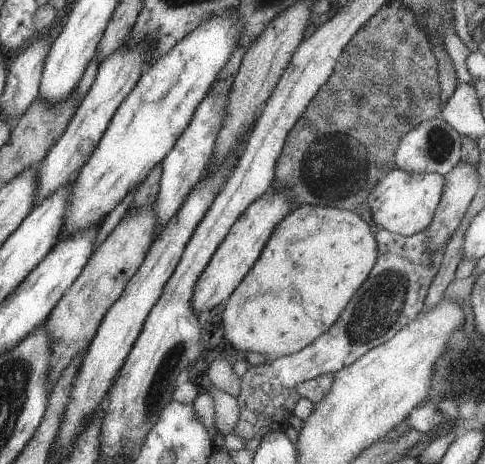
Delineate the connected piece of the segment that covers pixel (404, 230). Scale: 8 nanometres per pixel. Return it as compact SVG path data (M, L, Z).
M391 170L375 184L366 203L373 214L373 221L380 229L393 234L411 236L427 229L433 221L441 194L445 188L445 176L438 173L409 173L405 170Z

